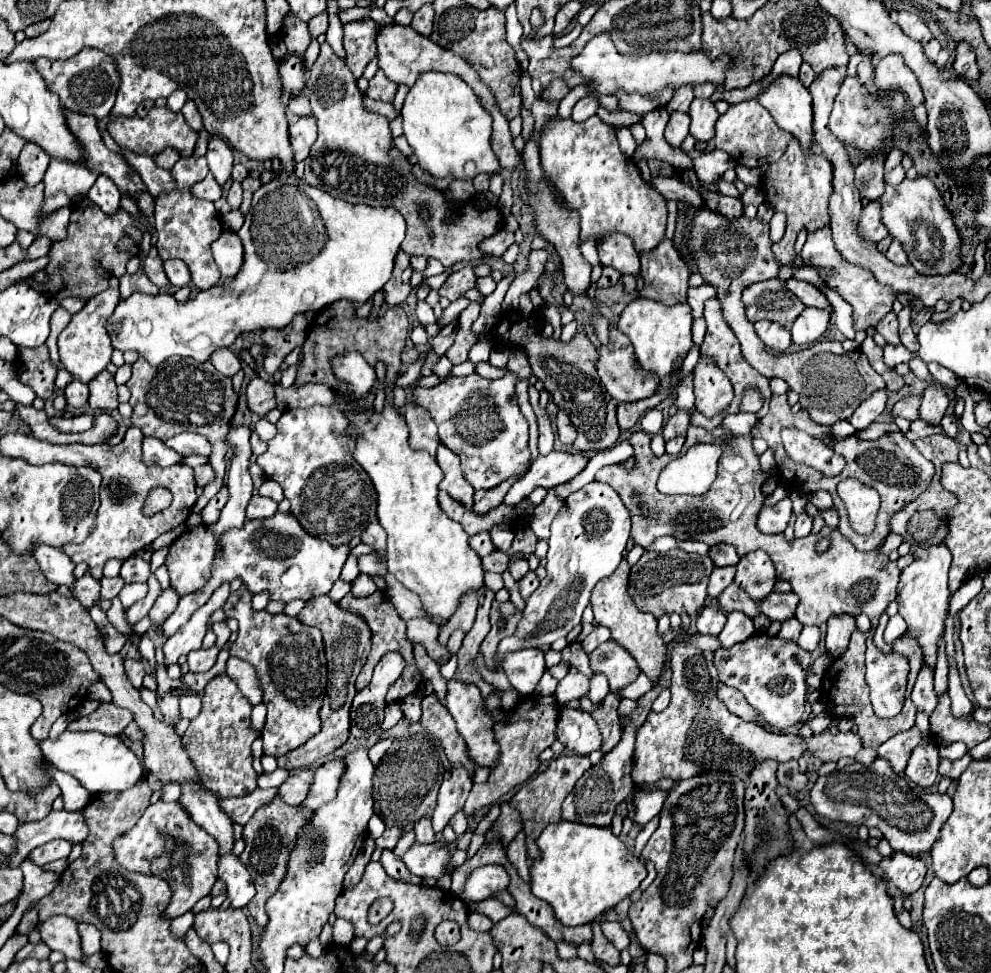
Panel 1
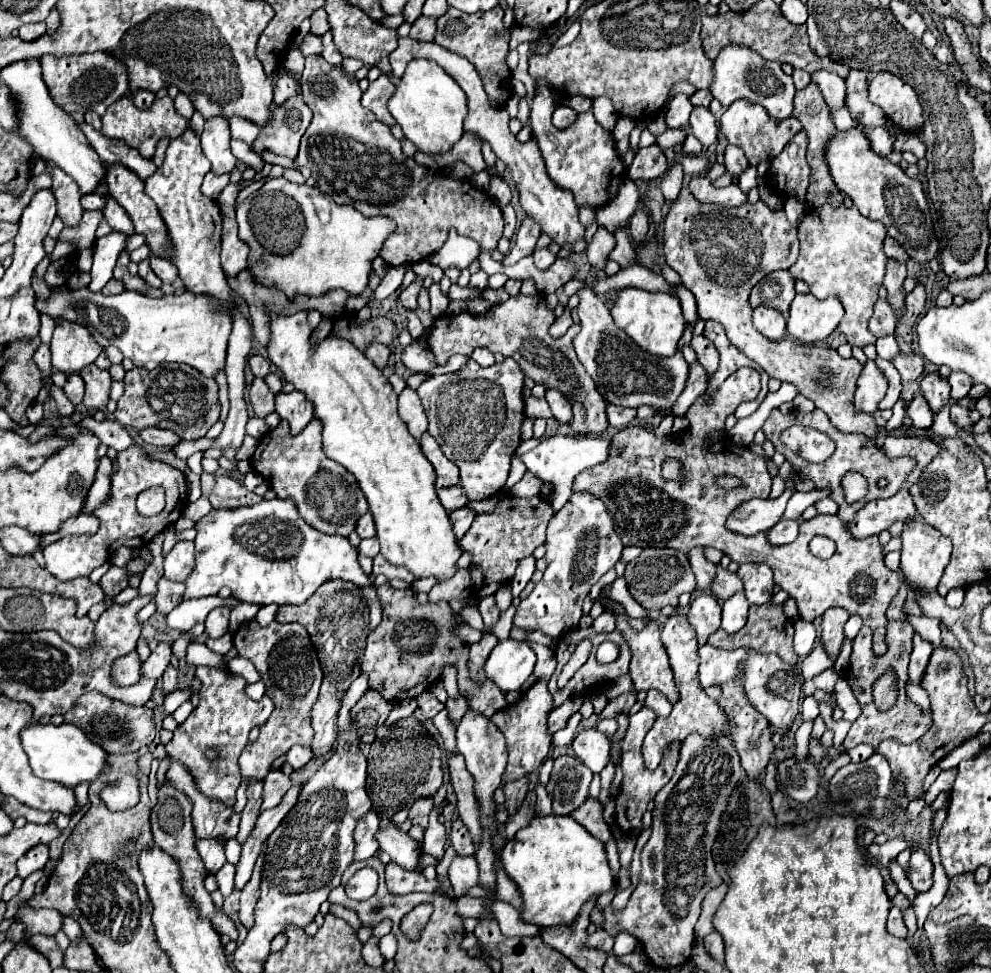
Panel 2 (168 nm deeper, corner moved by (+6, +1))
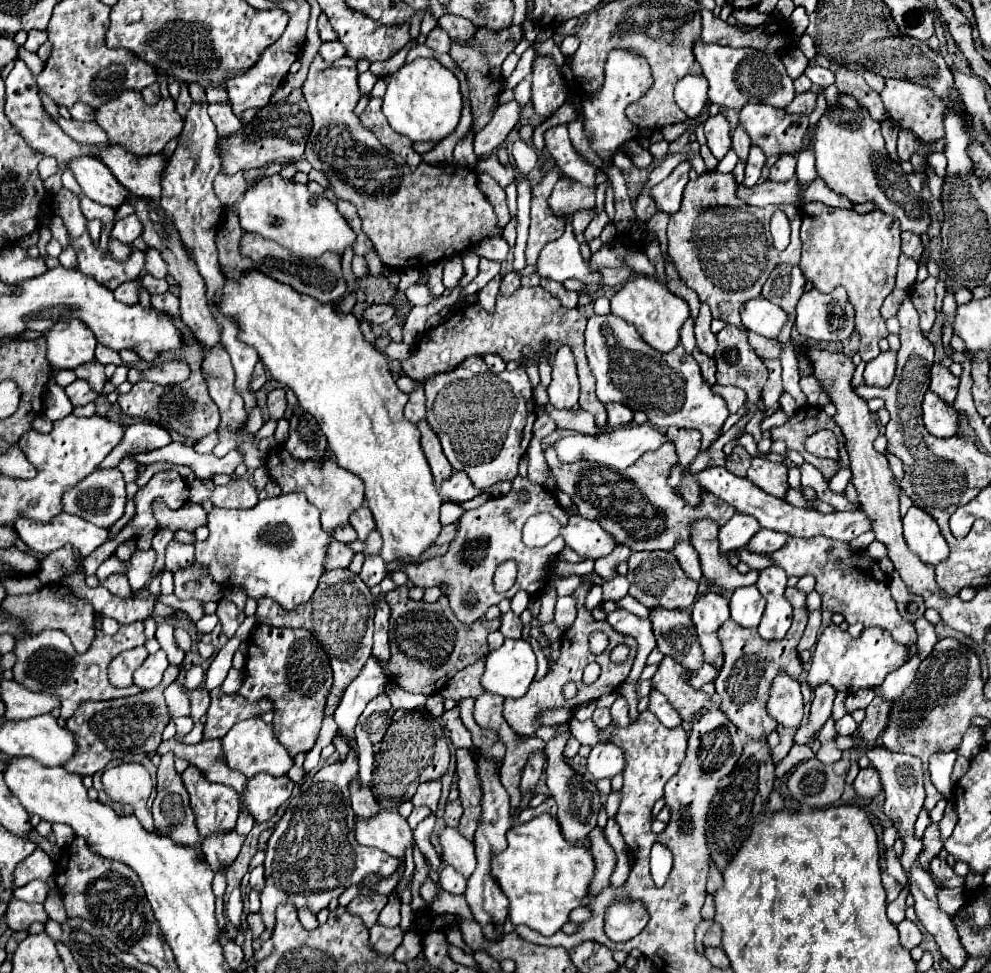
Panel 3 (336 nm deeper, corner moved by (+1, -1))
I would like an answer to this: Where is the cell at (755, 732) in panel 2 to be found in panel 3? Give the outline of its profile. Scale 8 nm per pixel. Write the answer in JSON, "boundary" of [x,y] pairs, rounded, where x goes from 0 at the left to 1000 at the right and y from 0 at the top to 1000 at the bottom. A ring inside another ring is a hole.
{"boundary":[[[796,602],[792,606],[792,613],[800,623],[800,641],[790,658],[770,658],[764,645],[750,645],[740,637],[734,637],[726,645],[732,680],[726,695],[721,697],[721,707],[724,707],[724,713],[728,715],[728,730],[736,736],[738,742],[744,744],[744,748],[752,756],[776,756],[778,752],[782,752],[784,742],[774,734],[774,719],[776,719],[780,697],[786,691],[792,691],[798,697],[806,699],[810,691],[810,682],[804,674],[804,662],[814,641],[814,623],[812,623],[814,610],[804,602],[800,604]]]}

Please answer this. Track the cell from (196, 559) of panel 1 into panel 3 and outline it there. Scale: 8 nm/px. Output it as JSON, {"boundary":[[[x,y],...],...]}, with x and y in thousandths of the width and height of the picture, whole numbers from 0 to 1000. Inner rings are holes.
{"boundary":[[[173,555],[166,563],[166,584],[171,588],[179,588],[181,584],[189,584],[197,576],[197,561]]]}

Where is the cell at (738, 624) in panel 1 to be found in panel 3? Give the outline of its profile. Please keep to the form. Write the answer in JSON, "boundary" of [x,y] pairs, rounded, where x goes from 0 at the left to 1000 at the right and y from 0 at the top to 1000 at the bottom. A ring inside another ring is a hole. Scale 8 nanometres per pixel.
{"boundary":[[[752,602],[752,604],[744,604],[738,613],[738,635],[752,643],[766,643],[768,633],[772,627],[772,617],[768,613],[768,608],[762,602]]]}

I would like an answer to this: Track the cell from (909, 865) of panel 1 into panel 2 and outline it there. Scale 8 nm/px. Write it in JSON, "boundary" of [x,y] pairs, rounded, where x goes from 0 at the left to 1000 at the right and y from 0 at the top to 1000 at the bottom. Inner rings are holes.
{"boundary":[[[922,874],[918,880],[918,896],[916,904],[924,917],[932,917],[940,911],[940,886],[930,874]]]}

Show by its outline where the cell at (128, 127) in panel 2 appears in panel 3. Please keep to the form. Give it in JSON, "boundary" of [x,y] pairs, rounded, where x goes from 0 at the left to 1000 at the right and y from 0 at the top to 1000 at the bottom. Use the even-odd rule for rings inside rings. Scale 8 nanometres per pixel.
{"boundary":[[[130,92],[130,95],[124,95],[120,101],[116,103],[110,103],[108,107],[104,107],[102,111],[96,113],[96,125],[106,134],[108,142],[112,148],[126,148],[126,152],[130,156],[136,156],[138,160],[148,160],[148,158],[156,158],[156,156],[162,156],[164,150],[173,144],[173,142],[179,142],[185,134],[185,121],[179,117],[177,113],[177,107],[175,103],[166,103],[162,101],[158,107],[146,107],[142,95],[138,92]]]}

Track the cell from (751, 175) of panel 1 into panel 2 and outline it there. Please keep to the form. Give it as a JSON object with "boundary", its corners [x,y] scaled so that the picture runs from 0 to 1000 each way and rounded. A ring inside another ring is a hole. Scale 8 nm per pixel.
{"boundary":[[[733,150],[731,171],[739,181],[747,181],[755,173],[755,166],[753,166],[753,160],[749,158],[749,154],[745,154],[743,150]]]}

